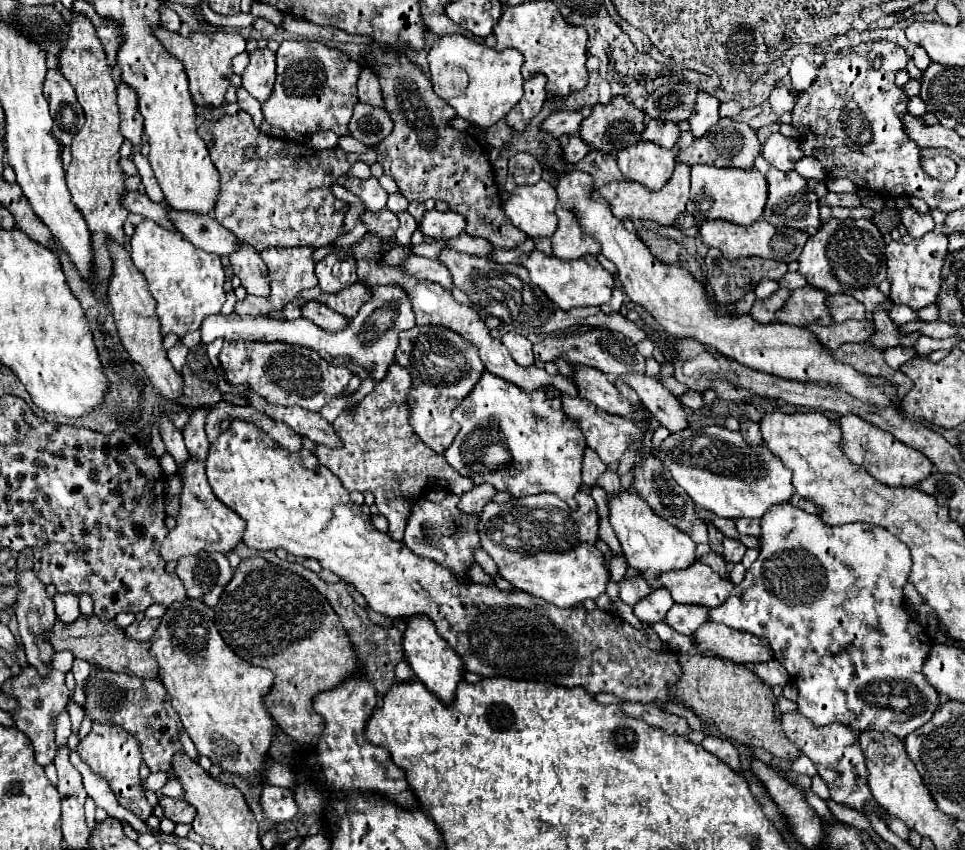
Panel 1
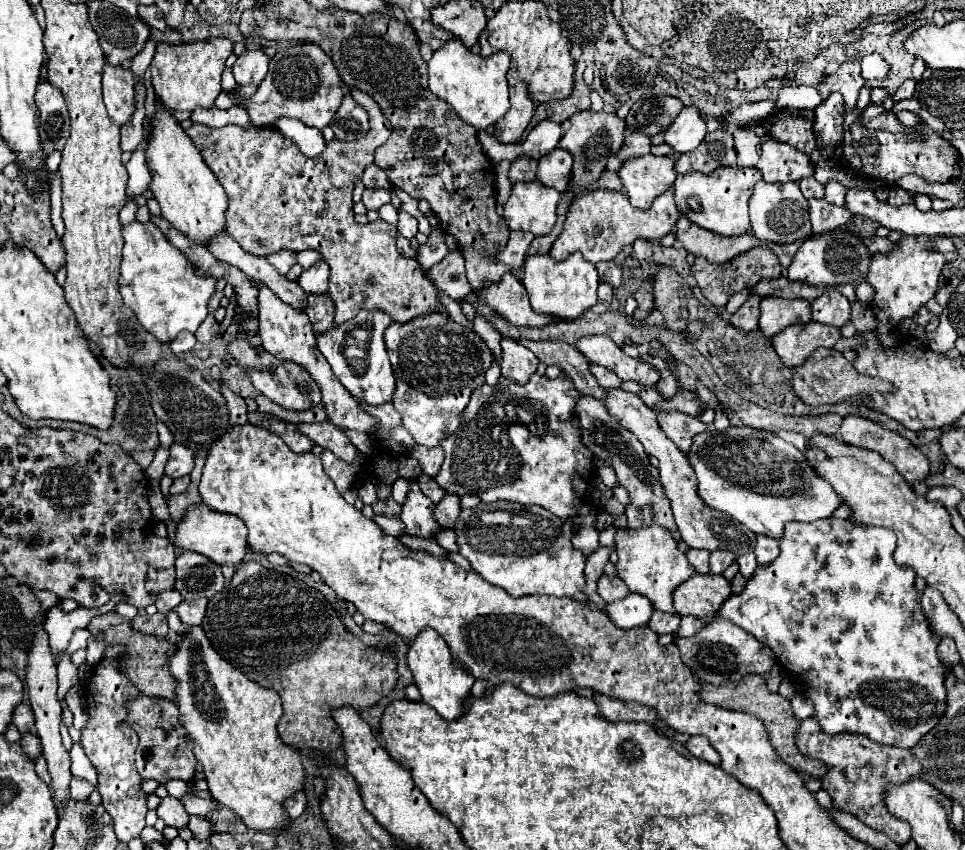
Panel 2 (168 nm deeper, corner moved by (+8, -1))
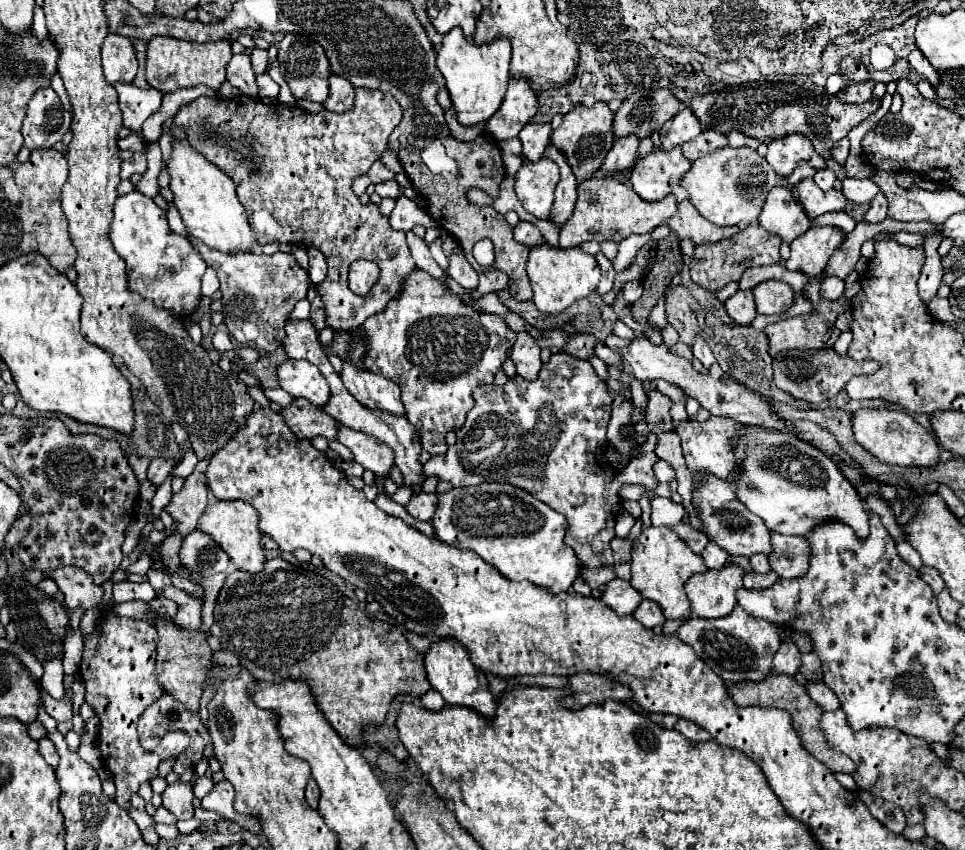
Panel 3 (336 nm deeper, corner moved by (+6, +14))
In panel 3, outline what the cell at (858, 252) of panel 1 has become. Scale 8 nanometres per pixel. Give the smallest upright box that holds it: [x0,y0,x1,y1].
[785,225,845,277]

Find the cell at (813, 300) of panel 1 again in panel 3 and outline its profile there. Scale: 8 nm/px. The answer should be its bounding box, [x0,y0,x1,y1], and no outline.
[753,281,793,315]

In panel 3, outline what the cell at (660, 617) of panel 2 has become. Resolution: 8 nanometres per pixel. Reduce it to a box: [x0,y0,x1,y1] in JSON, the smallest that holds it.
[633,599,665,627]

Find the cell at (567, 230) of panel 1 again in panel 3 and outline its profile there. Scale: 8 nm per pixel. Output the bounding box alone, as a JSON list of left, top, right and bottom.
[559,177,677,247]

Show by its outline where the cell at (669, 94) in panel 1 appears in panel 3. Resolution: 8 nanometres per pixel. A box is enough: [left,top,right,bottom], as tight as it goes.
[613,89,685,137]

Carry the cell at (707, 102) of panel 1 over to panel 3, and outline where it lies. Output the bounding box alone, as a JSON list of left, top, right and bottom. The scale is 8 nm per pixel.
[659,107,701,149]

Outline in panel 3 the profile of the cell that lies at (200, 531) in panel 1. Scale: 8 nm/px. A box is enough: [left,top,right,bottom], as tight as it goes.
[199,499,265,573]

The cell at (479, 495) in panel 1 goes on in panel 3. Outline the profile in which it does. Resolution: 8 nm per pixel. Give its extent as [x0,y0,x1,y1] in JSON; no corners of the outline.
[405,493,437,521]

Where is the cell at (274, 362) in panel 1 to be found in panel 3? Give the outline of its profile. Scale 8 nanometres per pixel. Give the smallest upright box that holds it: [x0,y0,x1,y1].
[277,359,329,407]

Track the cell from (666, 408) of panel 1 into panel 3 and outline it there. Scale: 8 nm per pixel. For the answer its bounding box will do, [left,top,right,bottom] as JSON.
[675,415,741,479]

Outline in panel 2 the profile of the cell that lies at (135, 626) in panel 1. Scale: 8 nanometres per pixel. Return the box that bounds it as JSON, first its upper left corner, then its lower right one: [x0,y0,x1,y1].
[133,614,169,636]

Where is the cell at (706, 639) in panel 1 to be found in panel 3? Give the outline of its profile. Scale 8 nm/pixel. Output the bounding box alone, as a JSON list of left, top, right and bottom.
[679,605,781,683]

